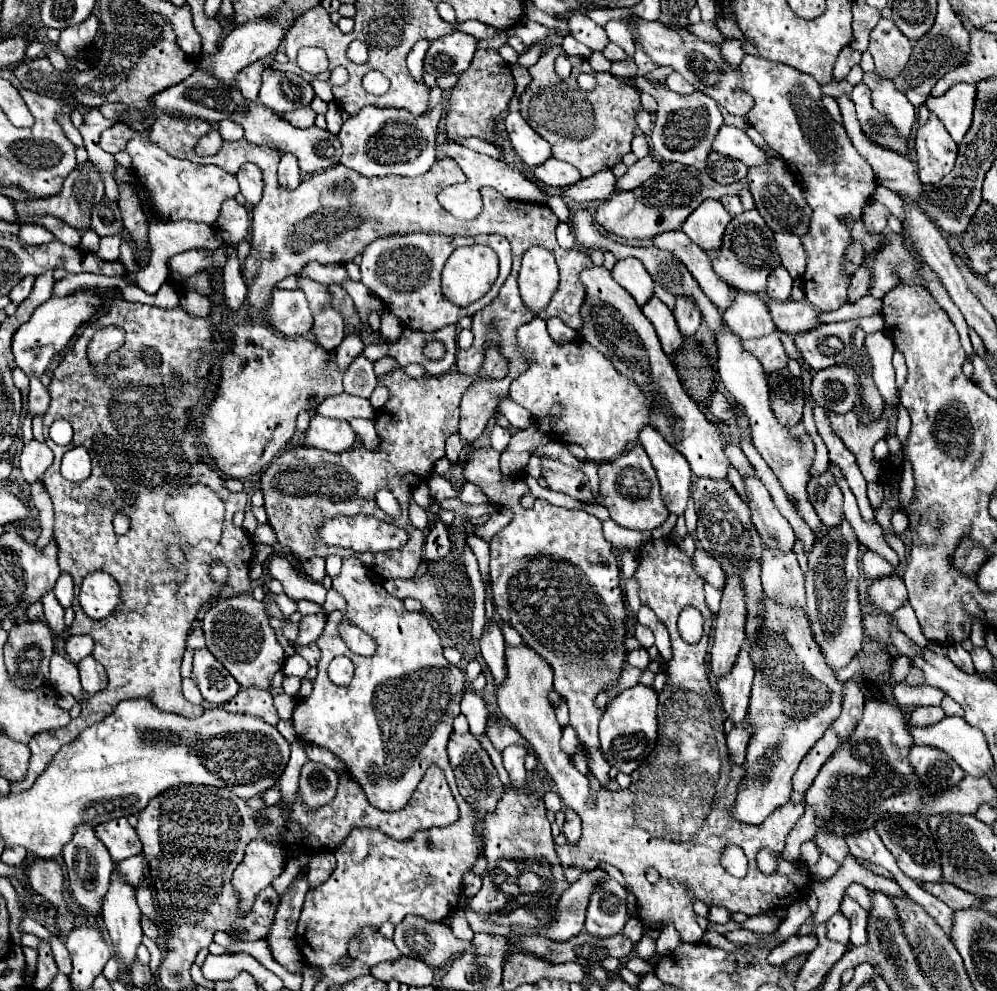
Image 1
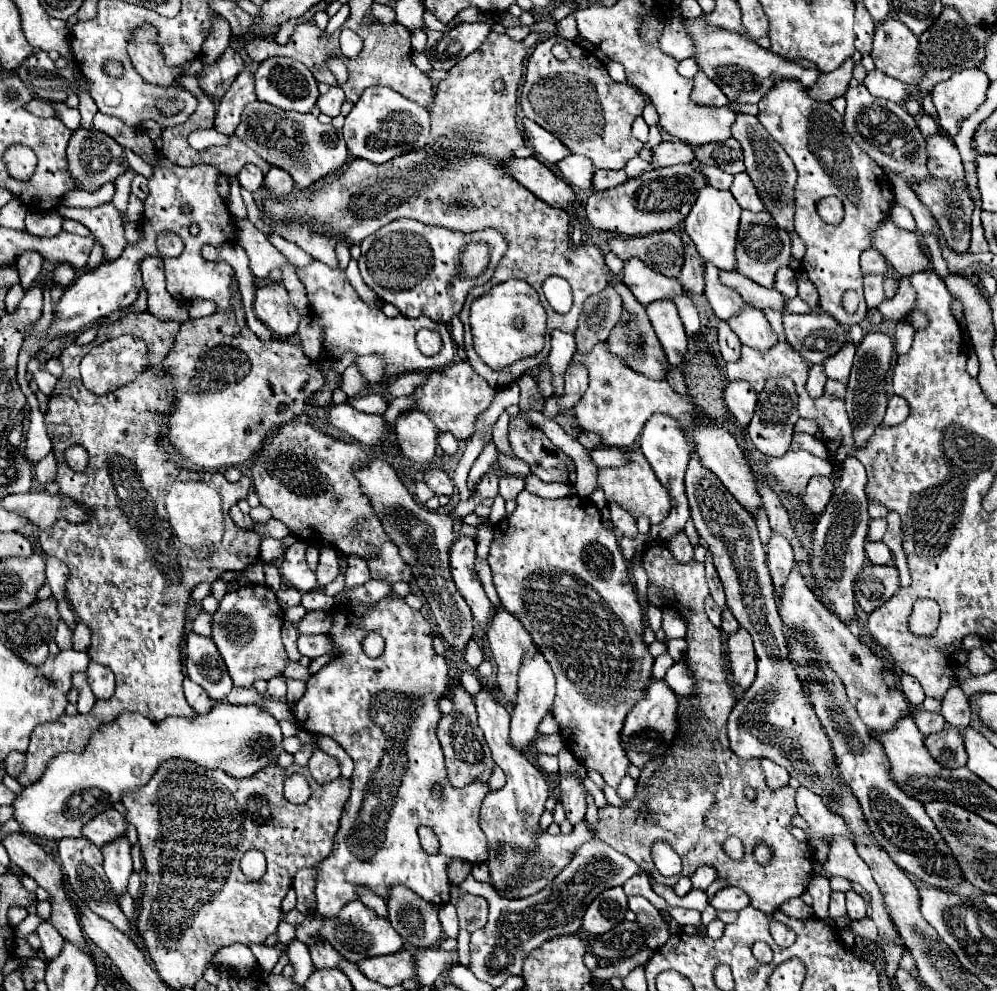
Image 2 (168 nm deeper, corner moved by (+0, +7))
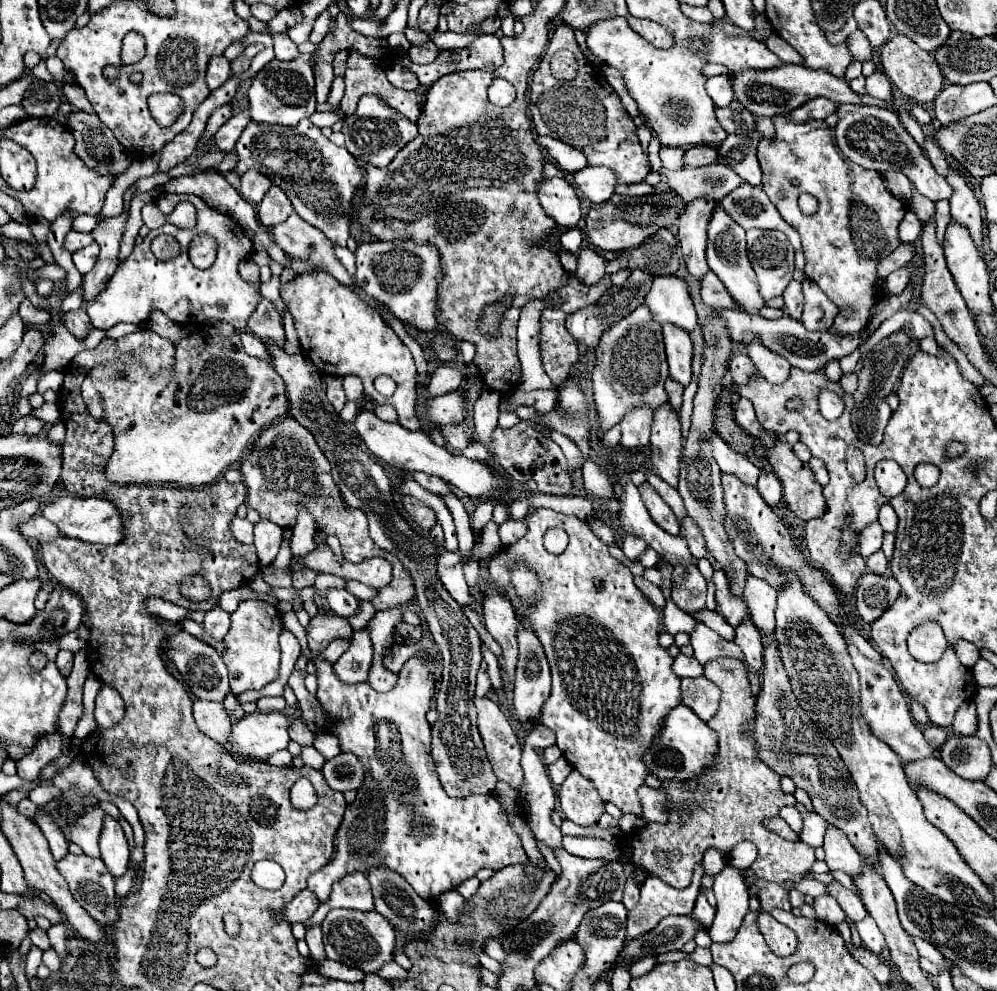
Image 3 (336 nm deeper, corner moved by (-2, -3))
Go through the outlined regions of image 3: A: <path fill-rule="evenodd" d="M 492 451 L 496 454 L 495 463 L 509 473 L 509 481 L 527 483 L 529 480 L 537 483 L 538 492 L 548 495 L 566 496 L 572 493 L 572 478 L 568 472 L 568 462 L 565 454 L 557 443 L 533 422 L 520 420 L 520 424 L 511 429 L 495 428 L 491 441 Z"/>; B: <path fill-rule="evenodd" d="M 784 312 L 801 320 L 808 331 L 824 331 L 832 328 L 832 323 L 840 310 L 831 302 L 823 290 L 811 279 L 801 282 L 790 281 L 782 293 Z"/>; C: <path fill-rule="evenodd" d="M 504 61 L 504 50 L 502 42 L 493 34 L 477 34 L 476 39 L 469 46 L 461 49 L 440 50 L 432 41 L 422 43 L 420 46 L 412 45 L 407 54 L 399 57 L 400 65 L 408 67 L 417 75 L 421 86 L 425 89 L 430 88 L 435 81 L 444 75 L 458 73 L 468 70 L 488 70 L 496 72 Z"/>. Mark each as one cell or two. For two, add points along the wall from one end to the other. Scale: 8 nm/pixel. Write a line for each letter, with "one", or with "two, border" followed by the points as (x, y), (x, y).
A: one
B: two, border (802, 283), (803, 307), (801, 319)
C: two, border (441, 50), (432, 61), (424, 64), (413, 63), (407, 54)

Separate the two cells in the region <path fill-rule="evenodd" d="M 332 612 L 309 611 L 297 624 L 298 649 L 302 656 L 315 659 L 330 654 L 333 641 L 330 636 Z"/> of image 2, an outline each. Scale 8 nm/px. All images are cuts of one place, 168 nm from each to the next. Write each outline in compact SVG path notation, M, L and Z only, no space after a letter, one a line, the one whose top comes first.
M324 610L309 611L296 628L298 634L330 634L330 626L332 626L332 612Z
M298 634L298 649L302 656L315 659L330 654L333 641L330 634Z

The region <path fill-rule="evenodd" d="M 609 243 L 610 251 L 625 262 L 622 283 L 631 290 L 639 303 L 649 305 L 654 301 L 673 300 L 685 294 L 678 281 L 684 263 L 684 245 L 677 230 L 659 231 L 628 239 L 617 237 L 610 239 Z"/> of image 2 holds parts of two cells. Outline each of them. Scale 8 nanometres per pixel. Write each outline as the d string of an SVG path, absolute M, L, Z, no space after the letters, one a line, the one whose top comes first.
M677 230L659 231L622 239L612 238L609 241L610 251L624 262L637 257L646 267L658 271L666 277L678 278L684 263L684 245Z
M637 257L625 262L621 280L643 305L659 300L673 300L685 294L678 278L666 277L646 267Z

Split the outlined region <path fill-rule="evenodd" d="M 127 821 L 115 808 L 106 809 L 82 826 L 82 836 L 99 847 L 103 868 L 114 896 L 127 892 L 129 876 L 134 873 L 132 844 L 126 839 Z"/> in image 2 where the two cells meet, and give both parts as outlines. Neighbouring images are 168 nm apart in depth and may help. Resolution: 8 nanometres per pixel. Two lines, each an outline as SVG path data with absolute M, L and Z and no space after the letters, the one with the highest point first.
M111 808L96 815L92 821L82 826L81 832L83 837L100 848L102 845L109 844L109 841L126 836L126 828L127 821L124 815Z
M124 837L109 841L100 847L103 856L103 868L114 896L127 892L129 876L134 873L132 862L132 844Z

